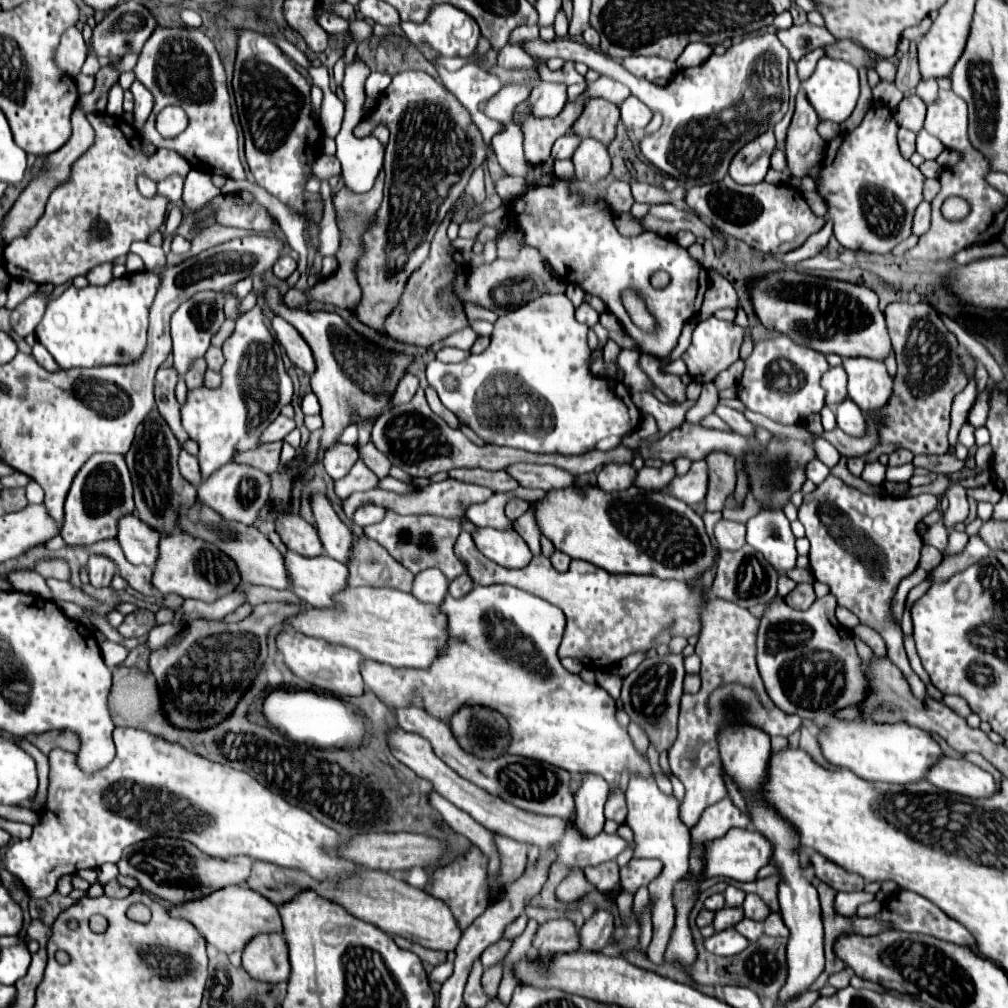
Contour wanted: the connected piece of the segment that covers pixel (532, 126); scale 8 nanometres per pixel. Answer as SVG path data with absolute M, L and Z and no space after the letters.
M582 94L578 104L574 106L566 104L564 112L560 112L556 118L532 118L520 124L524 132L524 152L532 164L544 162L550 156L552 144L560 136L564 136L572 126L572 122L582 114L584 100L586 100L586 94Z

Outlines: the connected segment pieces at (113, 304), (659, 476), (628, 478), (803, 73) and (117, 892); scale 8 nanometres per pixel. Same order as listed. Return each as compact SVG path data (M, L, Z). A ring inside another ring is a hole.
M136 272L114 278L106 286L70 286L64 294L50 300L42 322L36 326L36 338L60 368L94 368L110 364L136 362L146 348L148 310L156 296L158 276L154 272Z
M664 464L662 468L642 468L638 478L636 478L636 488L644 488L644 490L664 490L666 484L672 480L674 476L674 466L672 464Z
M606 464L598 474L598 488L604 492L616 492L632 486L636 470L632 464Z
M818 48L818 50L812 50L812 52L808 52L808 56L802 56L802 58L798 60L796 70L798 70L798 78L800 78L802 82L814 72L816 62L818 62L818 58L822 58L822 56L824 56L824 50Z
M110 880L110 882L104 886L104 894L110 896L110 898L124 898L124 896L128 896L130 892L132 892L132 890L126 888L126 886L122 886L118 880Z

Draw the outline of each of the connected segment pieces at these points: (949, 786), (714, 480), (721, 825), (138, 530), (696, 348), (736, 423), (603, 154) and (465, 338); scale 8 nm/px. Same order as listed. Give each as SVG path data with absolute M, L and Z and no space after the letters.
M944 756L930 770L928 782L942 790L968 798L988 798L998 794L998 784L992 774L968 760L952 760L948 756Z
M710 452L704 460L708 464L708 494L704 508L708 512L722 512L728 496L732 496L736 486L734 458L726 452Z
M726 796L720 802L708 806L698 824L692 828L692 840L694 842L704 842L704 840L714 840L724 836L730 828L748 828L750 818L736 808L736 804L732 804L732 798Z
M124 516L118 524L118 542L132 564L154 566L158 560L160 536L136 516Z
M708 318L704 322L700 322L692 334L692 344L688 346L688 350L682 354L682 360L688 366L690 376L696 382L708 382L714 380L718 376L718 372L726 370L730 364L734 364L740 356L740 346L742 346L742 338L744 338L744 330L734 324L734 322L726 322L726 320L718 320L718 318Z
M716 406L716 414L734 430L734 432L738 432L738 434L744 434L744 436L756 436L756 430L754 430L754 426L744 418L744 414L742 412L738 412L738 410L734 410L734 408L728 408L728 406Z
M582 138L572 156L572 162L576 168L576 176L588 182L594 182L610 172L608 148L592 138Z
M464 328L464 330L460 330L460 332L452 334L450 338L446 338L442 344L434 344L432 350L438 352L438 350L444 348L444 346L458 346L458 348L462 348L462 350L470 350L472 344L476 342L476 338L478 338L478 334L472 332L472 328Z

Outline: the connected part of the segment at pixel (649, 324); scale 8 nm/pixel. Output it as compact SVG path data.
M624 292L624 306L632 321L643 331L654 332L654 316L648 312L644 300L640 300L640 292Z

